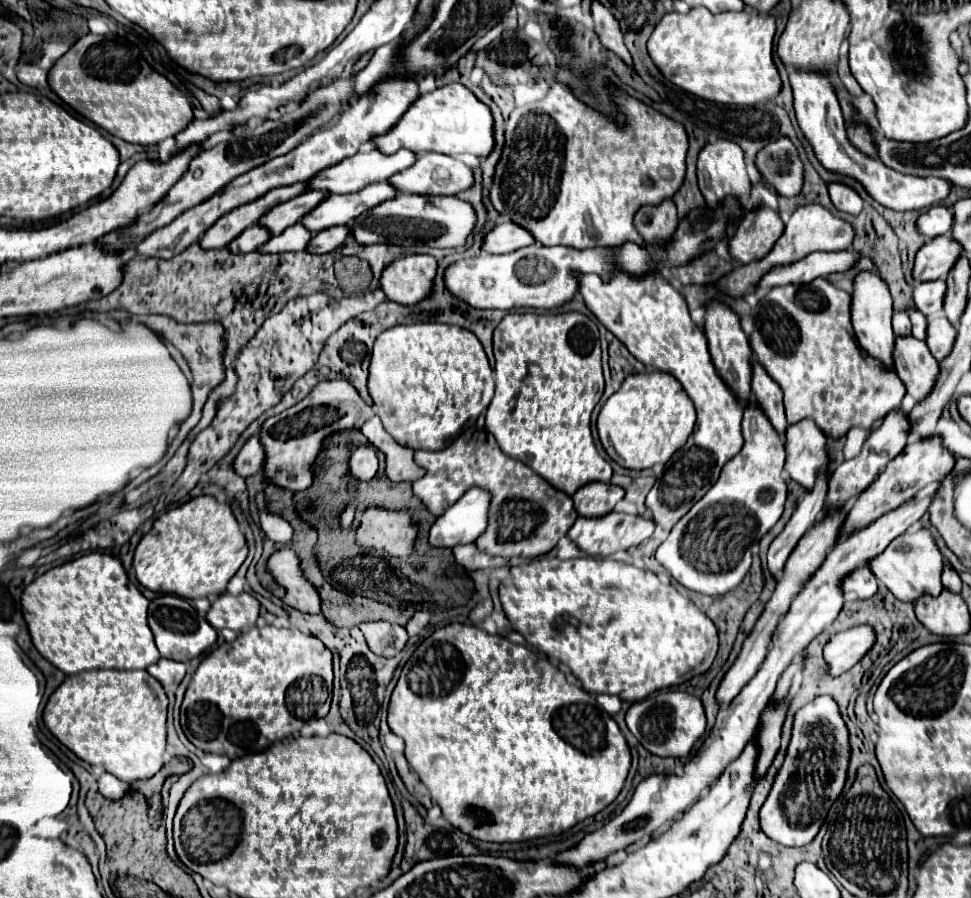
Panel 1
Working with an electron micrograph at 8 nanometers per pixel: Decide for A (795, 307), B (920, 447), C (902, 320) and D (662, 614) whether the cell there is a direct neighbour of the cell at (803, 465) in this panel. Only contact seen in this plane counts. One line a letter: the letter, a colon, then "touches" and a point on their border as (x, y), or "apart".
A: touches (814, 424)
B: apart
C: apart
D: apart

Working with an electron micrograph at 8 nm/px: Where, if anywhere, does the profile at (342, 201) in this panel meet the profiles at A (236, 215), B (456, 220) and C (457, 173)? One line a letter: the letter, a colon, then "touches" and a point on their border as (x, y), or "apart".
A: apart
B: touches (373, 206)
C: touches (392, 185)

